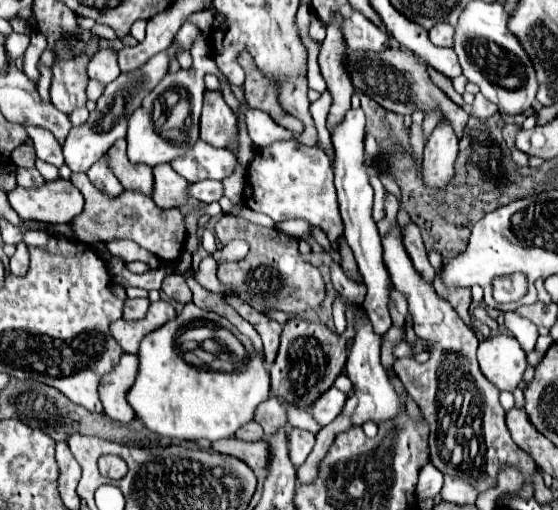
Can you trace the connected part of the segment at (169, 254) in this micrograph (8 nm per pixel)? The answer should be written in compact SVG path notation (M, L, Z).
M72 173L72 183L82 191L86 205L82 215L76 215L70 221L70 227L74 231L74 237L86 245L94 245L98 241L110 241L110 239L130 239L138 243L142 249L154 253L164 263L174 263L182 249L186 239L184 229L184 215L178 209L160 209L150 197L146 197L140 191L124 191L118 197L110 197L90 185L90 179L86 173Z

